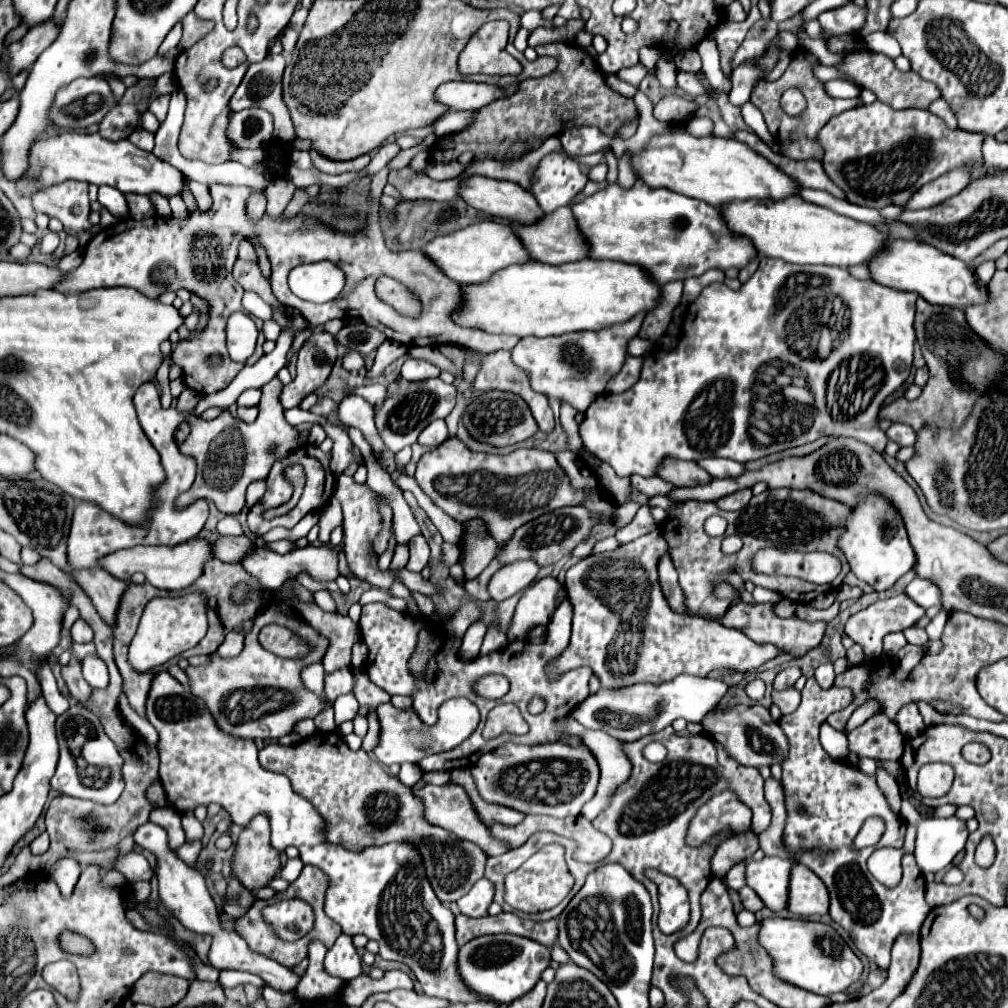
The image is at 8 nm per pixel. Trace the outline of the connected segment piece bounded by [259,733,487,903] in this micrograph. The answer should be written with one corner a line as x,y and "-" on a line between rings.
319,733
319,737
305,737
291,747
269,743
259,751
259,763
269,771
287,775
293,791
311,801
325,821
323,833
329,843
349,847
351,851
393,841
413,845
423,859
435,895
443,903
461,899
485,873
487,853
481,847
427,823
423,817
425,807
413,789
389,775
363,749
351,751
343,739
331,745
329,733

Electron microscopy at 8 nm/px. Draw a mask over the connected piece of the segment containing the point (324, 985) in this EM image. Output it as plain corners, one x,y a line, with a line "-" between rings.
321,941
309,943
309,967
307,973
301,979
301,987
297,987
297,997
303,1001
317,1001
317,999
329,999
335,997
345,981
339,977
329,975
323,969
323,959
327,955
327,947

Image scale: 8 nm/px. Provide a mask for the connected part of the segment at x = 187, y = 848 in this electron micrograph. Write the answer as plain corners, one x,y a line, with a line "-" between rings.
201,839
199,841
185,841
179,849
177,849
177,855
181,857
181,859
185,859
185,863
189,863
189,865
197,865
195,861
197,861
197,855
199,855
199,851
201,851

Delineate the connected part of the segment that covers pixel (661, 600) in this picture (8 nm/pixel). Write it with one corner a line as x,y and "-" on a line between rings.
653,529
615,551
579,559
567,569
565,591
573,605
573,633
561,657
547,665
549,679
558,679
572,667
587,665
603,689
623,689
637,683
661,685
681,673
707,677
709,671
721,667
727,671
751,671
777,657
773,645
757,645
741,629
721,623
711,625
673,611
657,575
659,559
665,553
669,553
667,539
661,529

